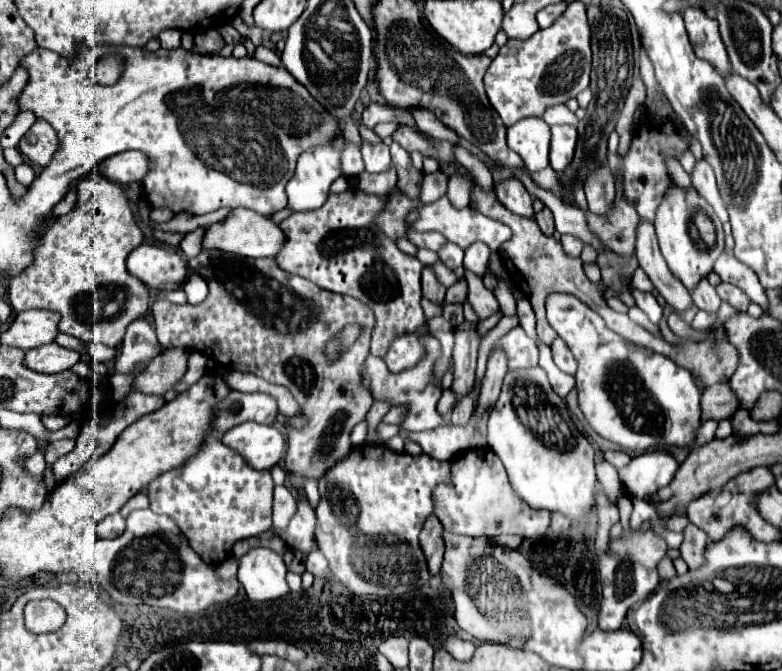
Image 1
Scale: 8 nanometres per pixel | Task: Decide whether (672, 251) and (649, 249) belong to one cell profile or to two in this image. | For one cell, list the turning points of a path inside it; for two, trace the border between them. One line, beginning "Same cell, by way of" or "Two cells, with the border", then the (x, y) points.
Two cells, with the border (654, 223), (659, 248), (669, 270), (690, 291)

